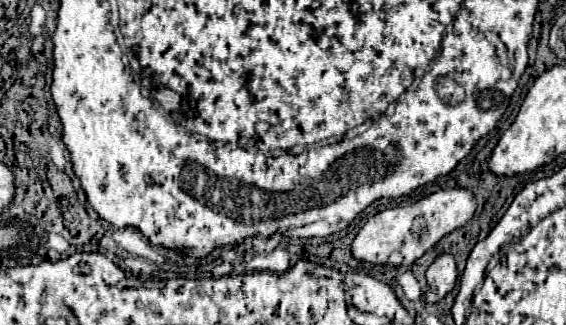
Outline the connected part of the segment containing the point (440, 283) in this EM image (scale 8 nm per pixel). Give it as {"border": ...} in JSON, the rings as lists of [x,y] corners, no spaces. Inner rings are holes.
{"border":[[[439,255],[425,273],[427,289],[425,289],[425,303],[441,301],[457,281],[457,265],[453,255]]]}

